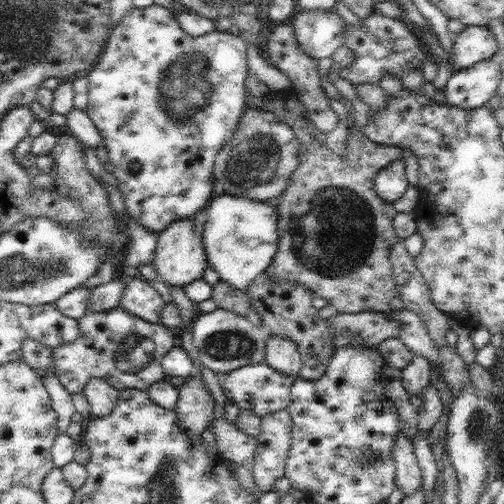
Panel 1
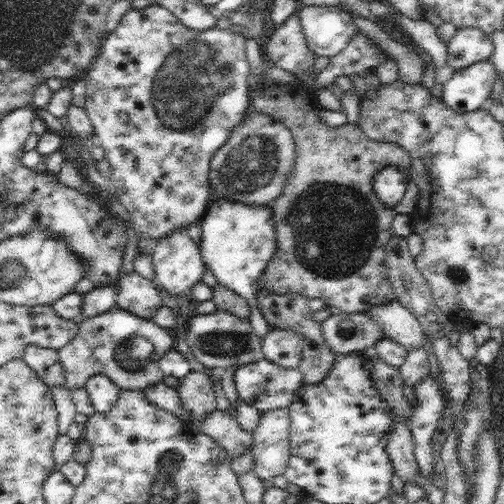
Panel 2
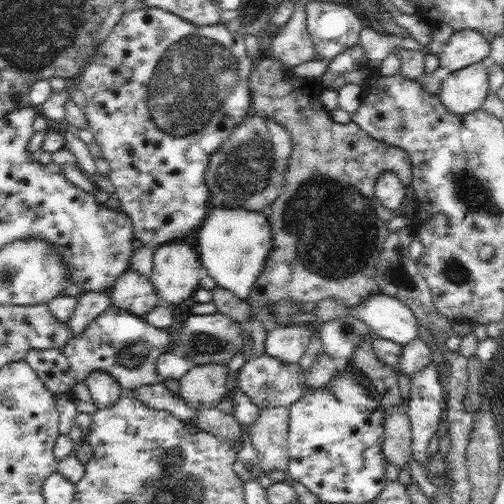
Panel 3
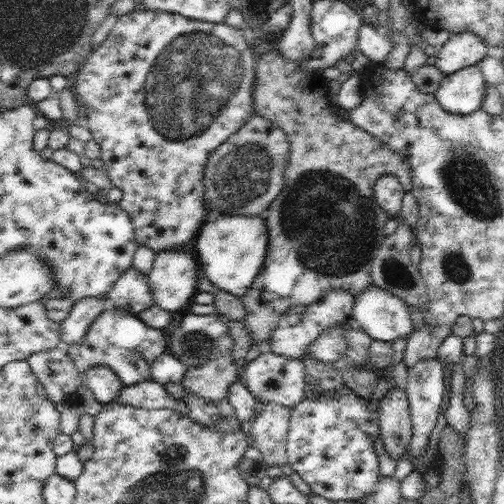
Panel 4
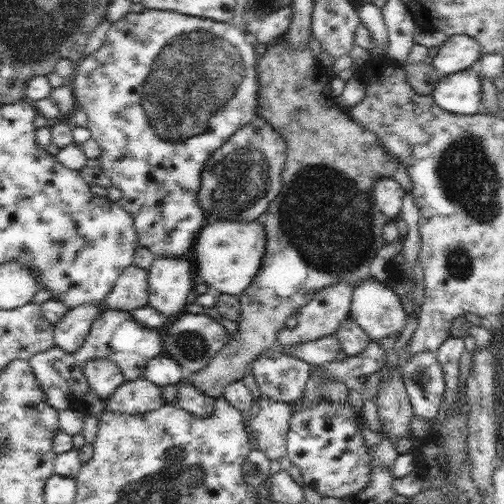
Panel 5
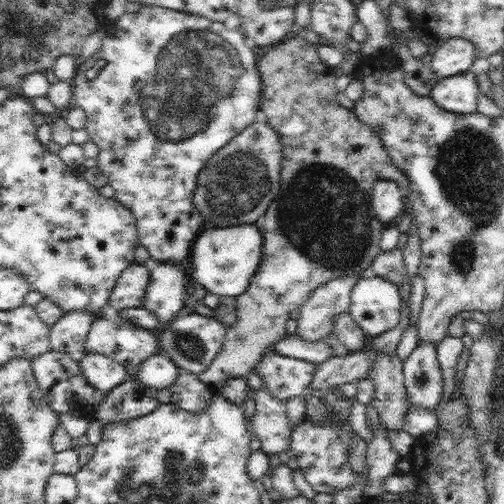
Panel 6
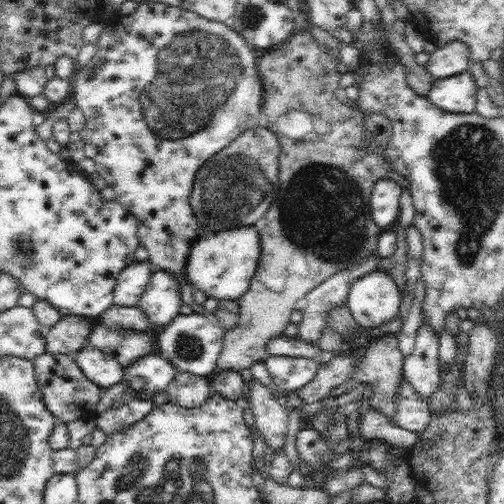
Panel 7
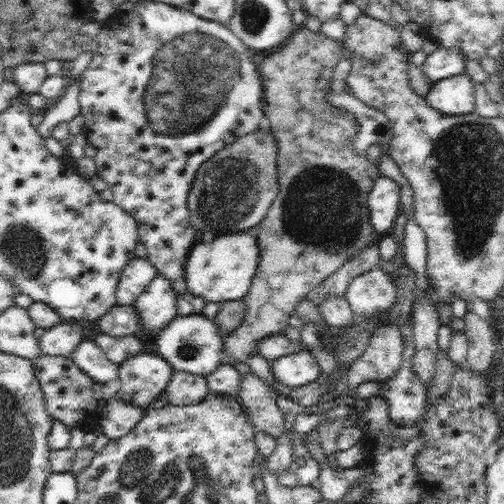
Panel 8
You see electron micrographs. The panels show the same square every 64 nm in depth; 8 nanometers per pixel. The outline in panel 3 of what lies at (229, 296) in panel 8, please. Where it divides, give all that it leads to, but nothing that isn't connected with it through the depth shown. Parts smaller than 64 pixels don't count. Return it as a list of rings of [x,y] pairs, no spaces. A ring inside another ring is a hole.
[[[215,210],[197,230],[195,250],[199,252],[201,270],[215,280],[217,288],[231,292],[235,298],[245,300],[265,268],[265,260],[271,252],[271,226],[267,212],[243,212],[243,210]]]

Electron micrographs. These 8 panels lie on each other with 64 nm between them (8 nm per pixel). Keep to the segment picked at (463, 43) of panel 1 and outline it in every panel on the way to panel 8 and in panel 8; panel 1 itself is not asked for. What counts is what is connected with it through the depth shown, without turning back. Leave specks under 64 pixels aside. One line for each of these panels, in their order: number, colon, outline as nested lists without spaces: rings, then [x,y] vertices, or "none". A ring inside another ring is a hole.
2: [[[461,28],[445,46],[447,66],[453,70],[467,68],[475,62],[485,62],[491,56],[491,38],[485,36],[479,28]]]
3: [[[453,32],[449,42],[439,48],[439,68],[457,72],[489,58],[491,44],[479,32]]]
4: [[[471,32],[451,34],[449,40],[437,50],[439,52],[433,56],[435,58],[433,66],[437,66],[437,70],[443,72],[445,76],[475,66],[479,60],[483,60],[485,54],[489,54],[485,44]]]
5: [[[449,36],[433,56],[431,66],[443,76],[451,76],[469,70],[469,66],[479,58],[481,52],[475,40],[469,40],[469,36]]]
6: [[[453,38],[437,46],[437,50],[431,54],[429,64],[439,78],[449,78],[449,76],[467,72],[475,60],[473,56],[475,56],[473,46],[467,40]]]
7: [[[451,42],[429,54],[425,70],[435,80],[445,80],[445,78],[457,76],[461,72],[467,72],[469,62],[471,60],[467,56],[467,48],[461,42]]]
8: [[[437,48],[435,52],[431,52],[425,58],[425,62],[419,68],[423,70],[423,74],[433,84],[437,80],[445,80],[445,78],[459,76],[461,72],[465,72],[465,60],[461,56],[463,54],[457,48],[451,48],[451,50]]]

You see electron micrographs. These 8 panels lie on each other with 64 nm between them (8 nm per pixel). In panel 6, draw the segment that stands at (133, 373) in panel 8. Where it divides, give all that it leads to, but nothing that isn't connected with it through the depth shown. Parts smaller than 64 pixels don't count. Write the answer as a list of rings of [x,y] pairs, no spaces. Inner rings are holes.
[[[155,354],[141,362],[137,374],[133,374],[133,380],[141,386],[141,390],[161,390],[169,388],[179,376],[179,366],[175,366],[167,356]]]

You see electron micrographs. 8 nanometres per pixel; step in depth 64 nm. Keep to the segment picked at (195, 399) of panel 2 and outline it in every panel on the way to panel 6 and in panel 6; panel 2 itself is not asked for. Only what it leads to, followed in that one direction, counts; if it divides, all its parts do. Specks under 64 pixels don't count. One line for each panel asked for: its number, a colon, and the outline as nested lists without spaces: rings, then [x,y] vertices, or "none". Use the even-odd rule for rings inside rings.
3: [[[209,362],[203,366],[193,366],[191,370],[187,370],[181,380],[179,380],[179,392],[181,398],[193,408],[213,408],[219,404],[221,398],[227,398],[227,362]]]
4: [[[233,348],[201,364],[201,368],[189,368],[183,374],[183,388],[191,390],[195,396],[207,398],[211,404],[223,400],[227,396],[227,388],[239,380],[239,368],[233,362]]]
5: [[[281,42],[277,46],[273,44],[263,56],[257,58],[257,112],[261,112],[263,120],[267,120],[273,130],[281,134],[281,140],[285,144],[285,164],[281,172],[283,188],[261,218],[267,240],[265,254],[253,282],[245,288],[245,292],[237,296],[237,332],[233,336],[229,334],[219,354],[215,354],[203,370],[189,378],[197,388],[213,398],[223,396],[225,388],[231,382],[243,380],[245,368],[251,366],[257,356],[261,356],[269,348],[277,348],[279,332],[285,328],[285,320],[289,318],[289,314],[295,308],[299,310],[309,304],[315,292],[335,284],[337,280],[349,280],[355,286],[361,280],[371,278],[371,260],[375,252],[383,246],[381,228],[387,226],[387,220],[379,212],[375,212],[373,186],[381,178],[391,178],[393,182],[399,182],[405,192],[409,192],[413,186],[405,168],[379,144],[377,134],[357,124],[351,114],[335,102],[335,96],[331,92],[331,80],[333,78],[329,76],[327,68],[319,64],[317,56],[309,50],[307,44],[301,48],[293,48],[289,42]]]
6: [[[295,34],[287,42],[273,46],[273,50],[269,50],[257,62],[257,74],[261,78],[259,108],[265,112],[267,124],[281,138],[281,190],[269,204],[265,216],[255,222],[263,236],[261,262],[249,282],[249,288],[243,292],[243,296],[237,296],[237,322],[227,326],[225,342],[217,358],[203,374],[197,374],[197,378],[211,388],[221,386],[231,376],[247,378],[247,374],[263,360],[271,346],[285,336],[289,312],[301,308],[317,286],[349,274],[369,274],[369,266],[379,254],[377,242],[381,232],[387,228],[371,214],[373,186],[379,180],[391,180],[407,190],[411,184],[387,158],[379,134],[359,120],[355,110],[347,110],[337,102],[335,96],[339,72],[319,58],[317,44],[309,44],[301,34]]]

